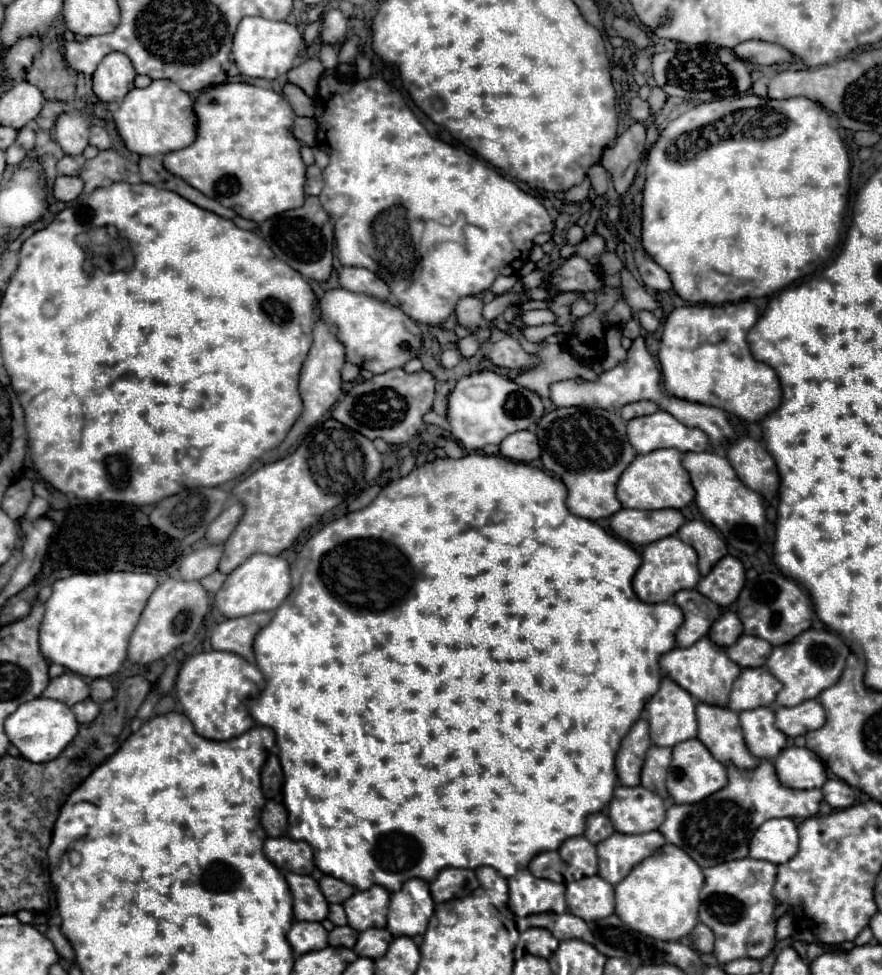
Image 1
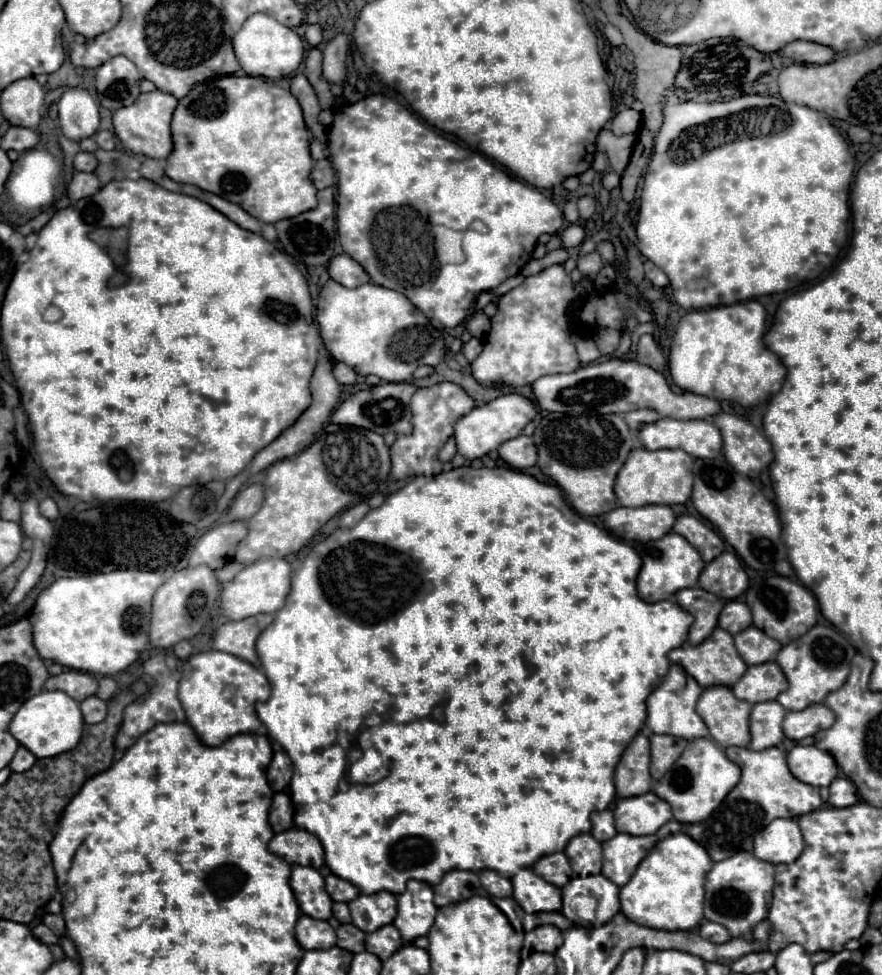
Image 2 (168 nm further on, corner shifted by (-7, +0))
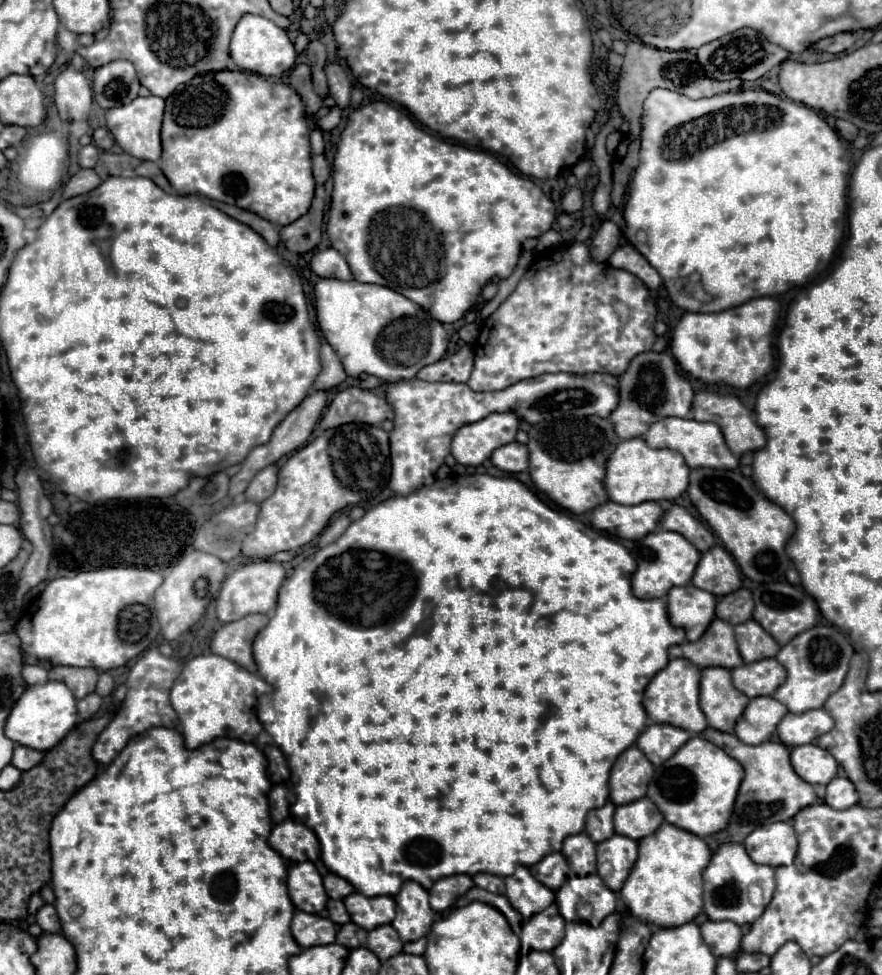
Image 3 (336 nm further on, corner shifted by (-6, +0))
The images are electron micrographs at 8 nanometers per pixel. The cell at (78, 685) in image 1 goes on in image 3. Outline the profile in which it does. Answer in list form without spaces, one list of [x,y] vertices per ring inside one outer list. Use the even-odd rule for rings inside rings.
[[[56,665],[48,669],[48,677],[52,681],[62,681],[70,687],[70,691],[74,693],[76,699],[86,697],[88,693],[92,693],[96,689],[96,681],[98,681],[98,671],[96,669],[80,669],[80,667],[64,667],[64,665]]]

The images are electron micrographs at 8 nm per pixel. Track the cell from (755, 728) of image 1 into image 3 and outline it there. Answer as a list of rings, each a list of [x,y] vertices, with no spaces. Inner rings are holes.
[[[754,697],[742,717],[736,721],[734,735],[748,745],[760,745],[762,741],[768,741],[772,737],[778,721],[786,713],[786,705],[782,705],[774,697]]]

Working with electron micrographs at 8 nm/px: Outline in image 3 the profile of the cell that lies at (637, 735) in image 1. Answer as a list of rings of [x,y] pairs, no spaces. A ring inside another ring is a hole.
[[[632,745],[616,759],[612,767],[610,801],[614,805],[626,805],[630,801],[642,799],[646,795],[652,773],[654,765],[650,765],[646,755],[636,745]]]

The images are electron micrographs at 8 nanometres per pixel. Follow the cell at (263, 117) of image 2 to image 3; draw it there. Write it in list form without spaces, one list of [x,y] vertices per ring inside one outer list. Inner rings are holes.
[[[214,71],[190,79],[166,99],[162,123],[162,173],[180,195],[204,195],[208,199],[252,211],[274,225],[290,225],[302,217],[314,197],[310,165],[308,117],[300,95],[284,83],[266,81],[250,71]]]

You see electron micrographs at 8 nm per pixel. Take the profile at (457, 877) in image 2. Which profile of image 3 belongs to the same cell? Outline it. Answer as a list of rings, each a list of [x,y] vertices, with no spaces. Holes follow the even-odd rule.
[[[450,875],[442,877],[430,889],[430,907],[436,913],[442,913],[454,905],[458,897],[462,897],[472,887],[472,877],[468,875]]]

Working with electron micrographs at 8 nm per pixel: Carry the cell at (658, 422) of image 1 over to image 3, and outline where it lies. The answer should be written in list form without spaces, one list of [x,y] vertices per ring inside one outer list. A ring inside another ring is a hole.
[[[666,417],[654,425],[650,425],[650,429],[644,435],[644,441],[650,447],[656,449],[672,449],[682,453],[682,457],[686,459],[686,465],[690,469],[698,469],[698,467],[708,467],[708,469],[736,469],[738,457],[734,453],[730,453],[722,431],[718,425],[714,423],[698,423],[694,419],[680,419],[680,417]]]

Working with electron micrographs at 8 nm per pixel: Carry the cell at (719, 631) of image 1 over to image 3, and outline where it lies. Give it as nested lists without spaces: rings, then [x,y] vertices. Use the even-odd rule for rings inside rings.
[[[738,589],[718,601],[716,615],[732,625],[738,625],[752,617],[752,609],[754,609],[752,593],[748,589]]]

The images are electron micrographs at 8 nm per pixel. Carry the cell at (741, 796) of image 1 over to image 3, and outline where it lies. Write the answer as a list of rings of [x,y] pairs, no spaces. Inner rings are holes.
[[[710,727],[702,731],[702,737],[712,741],[714,745],[718,745],[720,749],[724,749],[736,761],[740,761],[740,765],[746,771],[740,791],[738,791],[738,797],[736,797],[736,807],[734,807],[734,815],[732,815],[730,825],[722,833],[712,837],[718,843],[724,843],[724,841],[742,843],[746,839],[746,835],[750,835],[756,827],[768,825],[774,821],[790,821],[800,809],[816,803],[818,797],[816,797],[812,785],[802,781],[796,775],[796,771],[792,769],[790,749],[784,743],[766,741],[762,745],[746,745],[746,743],[738,741],[736,735],[722,733],[722,731],[710,729]]]

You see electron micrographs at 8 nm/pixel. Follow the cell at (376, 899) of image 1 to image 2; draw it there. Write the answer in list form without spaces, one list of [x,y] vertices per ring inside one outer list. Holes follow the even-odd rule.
[[[379,891],[373,895],[361,893],[349,903],[349,911],[355,927],[365,933],[373,933],[379,927],[393,923],[397,915],[397,897],[387,891]]]

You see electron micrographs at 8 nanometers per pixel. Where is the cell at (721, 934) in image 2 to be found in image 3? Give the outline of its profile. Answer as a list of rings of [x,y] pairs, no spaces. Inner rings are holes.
[[[706,921],[700,925],[702,937],[714,957],[736,957],[742,941],[742,931],[732,921]]]

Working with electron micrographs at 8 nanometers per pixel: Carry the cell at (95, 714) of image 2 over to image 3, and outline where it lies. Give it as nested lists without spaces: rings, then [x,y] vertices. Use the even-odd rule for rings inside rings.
[[[90,693],[78,701],[78,717],[84,721],[92,719],[100,711],[100,707],[102,707],[102,697],[98,697],[96,693]]]

